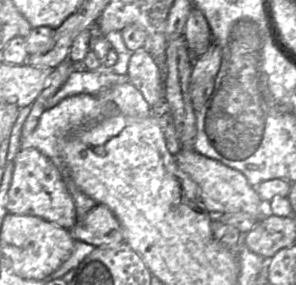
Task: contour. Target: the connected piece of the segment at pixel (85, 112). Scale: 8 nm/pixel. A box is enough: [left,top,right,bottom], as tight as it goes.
[21,94,118,218]

